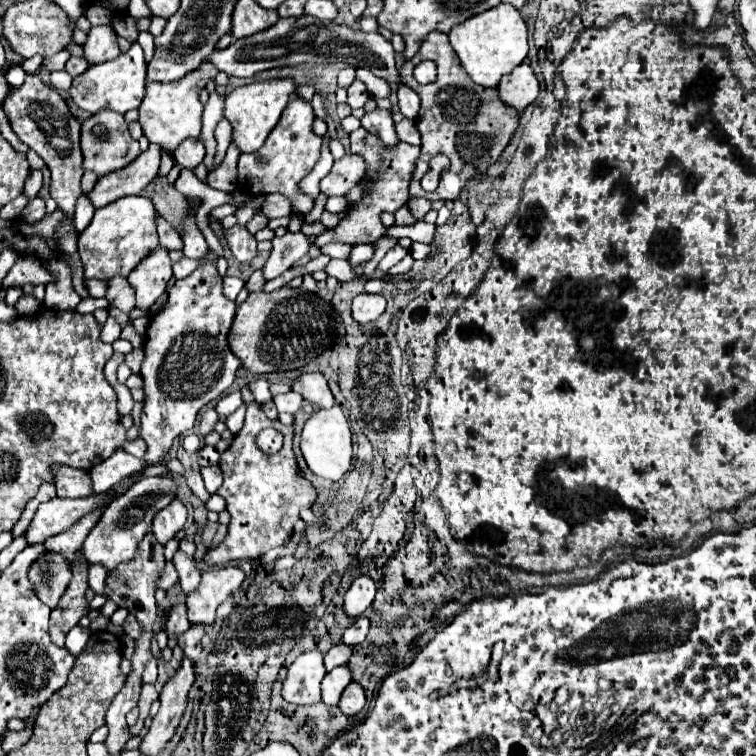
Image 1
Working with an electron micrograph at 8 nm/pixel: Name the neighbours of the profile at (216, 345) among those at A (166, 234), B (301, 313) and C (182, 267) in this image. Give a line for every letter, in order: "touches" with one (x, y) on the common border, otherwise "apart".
A: touches (181, 238)
B: touches (227, 338)
C: touches (194, 269)

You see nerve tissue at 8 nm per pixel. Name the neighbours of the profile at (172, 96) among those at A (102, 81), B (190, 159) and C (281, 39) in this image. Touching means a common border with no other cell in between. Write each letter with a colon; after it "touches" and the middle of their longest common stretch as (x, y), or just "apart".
A: touches (143, 96)
B: touches (183, 140)
C: touches (213, 65)

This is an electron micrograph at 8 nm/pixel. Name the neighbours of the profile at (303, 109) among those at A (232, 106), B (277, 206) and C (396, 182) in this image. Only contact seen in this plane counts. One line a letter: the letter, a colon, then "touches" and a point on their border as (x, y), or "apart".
A: touches (272, 129)
B: touches (284, 196)
C: apart

